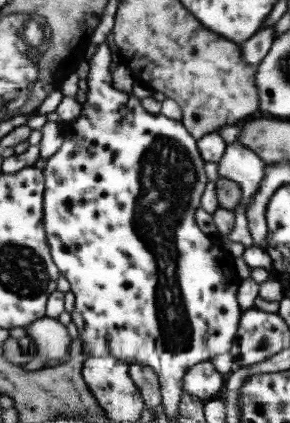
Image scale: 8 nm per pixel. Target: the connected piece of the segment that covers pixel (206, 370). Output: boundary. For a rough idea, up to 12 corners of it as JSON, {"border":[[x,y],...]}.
{"border":[[211,361],[190,367],[184,391],[210,402],[226,377]]}

